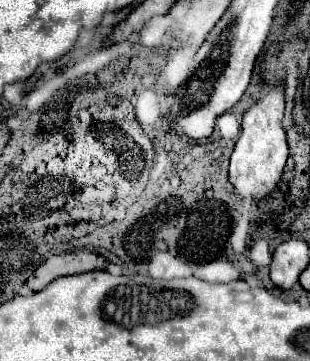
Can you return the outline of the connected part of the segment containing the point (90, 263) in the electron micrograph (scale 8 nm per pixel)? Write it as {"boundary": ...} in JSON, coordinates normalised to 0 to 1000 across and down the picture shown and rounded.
{"boundary":[[[248,695],[248,701],[216,701],[216,706],[171,706],[145,729],[126,734],[126,745],[87,773],[87,789],[106,806],[132,806],[184,767],[281,756],[281,751],[339,745],[339,740],[345,740],[345,717],[332,706],[287,701],[287,695]]]}

